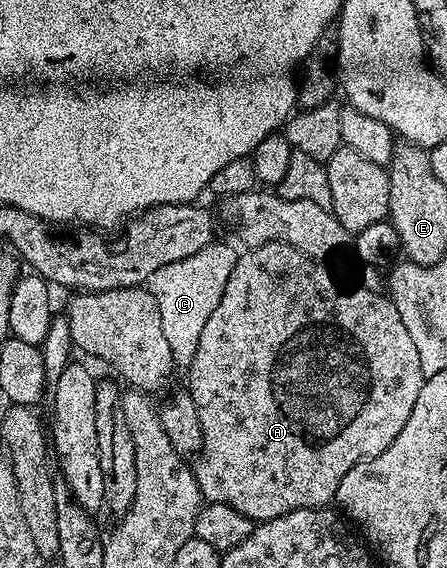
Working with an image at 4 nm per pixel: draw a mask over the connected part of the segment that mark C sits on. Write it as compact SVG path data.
M214 242L189 258L179 258L177 262L171 262L169 266L163 266L151 274L147 287L157 297L163 334L167 338L167 346L171 346L173 362L178 369L187 370L191 366L195 349L199 346L199 334L203 334L203 325L207 323L207 318L211 318L211 310L219 306L219 298L223 298L223 289L227 286L227 278L231 278L231 270L235 270L238 255L238 249L233 249L231 245Z

